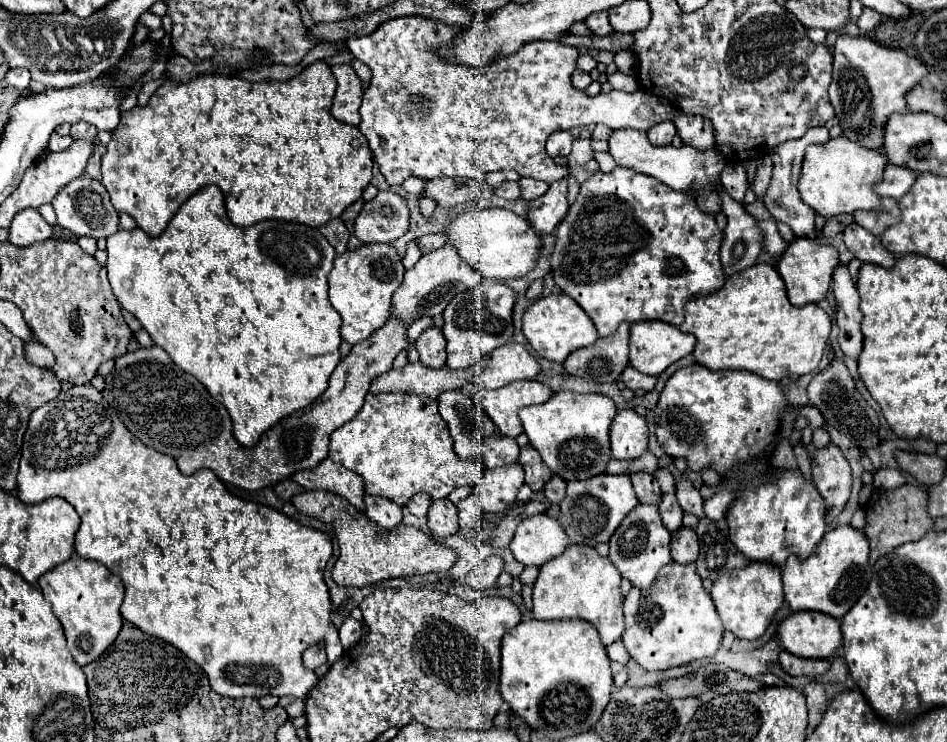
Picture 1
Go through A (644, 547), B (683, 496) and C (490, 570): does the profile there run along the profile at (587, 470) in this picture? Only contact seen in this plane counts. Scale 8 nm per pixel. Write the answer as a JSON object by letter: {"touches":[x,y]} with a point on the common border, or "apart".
{"A":"apart","B":"apart","C":"apart"}

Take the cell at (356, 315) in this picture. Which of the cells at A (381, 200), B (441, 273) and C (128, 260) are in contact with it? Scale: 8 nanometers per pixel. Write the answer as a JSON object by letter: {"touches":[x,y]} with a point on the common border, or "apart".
{"A":{"touches":[377,242]},"B":{"touches":[394,293]},"C":{"touches":[330,301]}}

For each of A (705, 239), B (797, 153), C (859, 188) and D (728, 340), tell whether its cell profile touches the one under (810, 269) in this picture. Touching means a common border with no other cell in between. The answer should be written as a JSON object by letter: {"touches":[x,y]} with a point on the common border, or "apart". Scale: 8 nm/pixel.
{"A":"apart","B":{"touches":[806,236]},"C":"apart","D":{"touches":[786,291]}}

